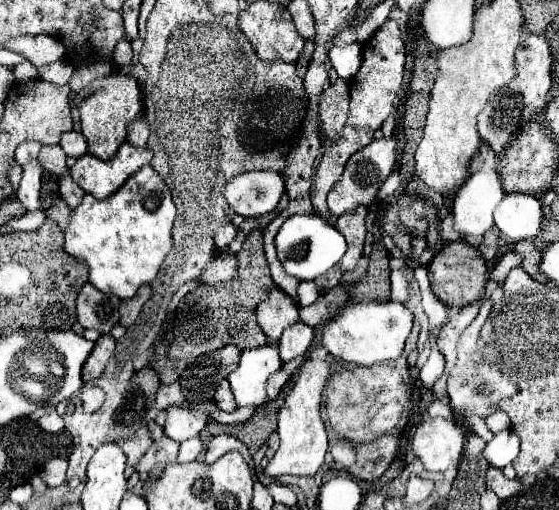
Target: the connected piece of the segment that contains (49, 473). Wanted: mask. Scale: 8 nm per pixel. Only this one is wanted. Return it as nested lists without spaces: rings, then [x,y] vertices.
[[[52,458],[44,464],[40,476],[42,480],[50,486],[50,488],[56,488],[56,486],[62,486],[64,480],[66,480],[66,470],[68,470],[68,462],[64,458]]]

